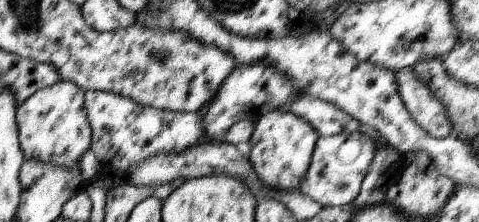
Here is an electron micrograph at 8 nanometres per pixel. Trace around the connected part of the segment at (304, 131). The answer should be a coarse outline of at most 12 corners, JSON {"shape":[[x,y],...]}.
{"shape":[[292,112],[261,115],[247,149],[258,180],[300,192],[319,137]]}

